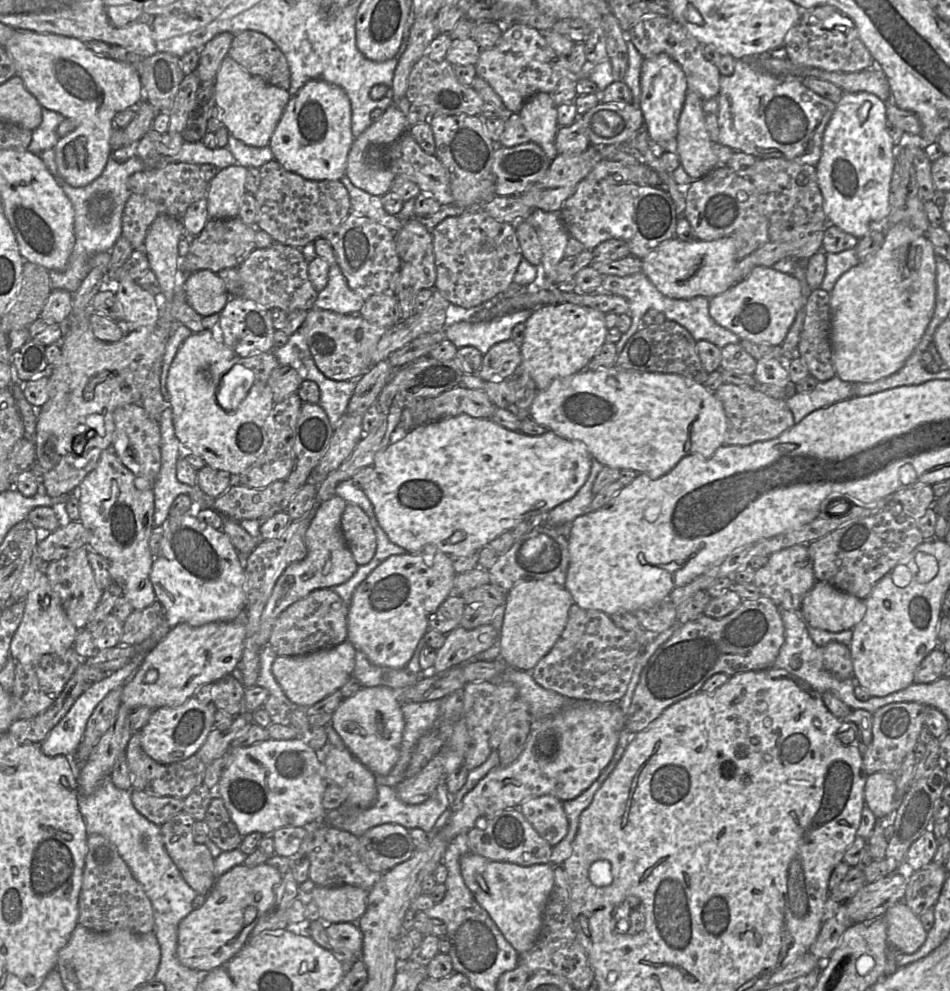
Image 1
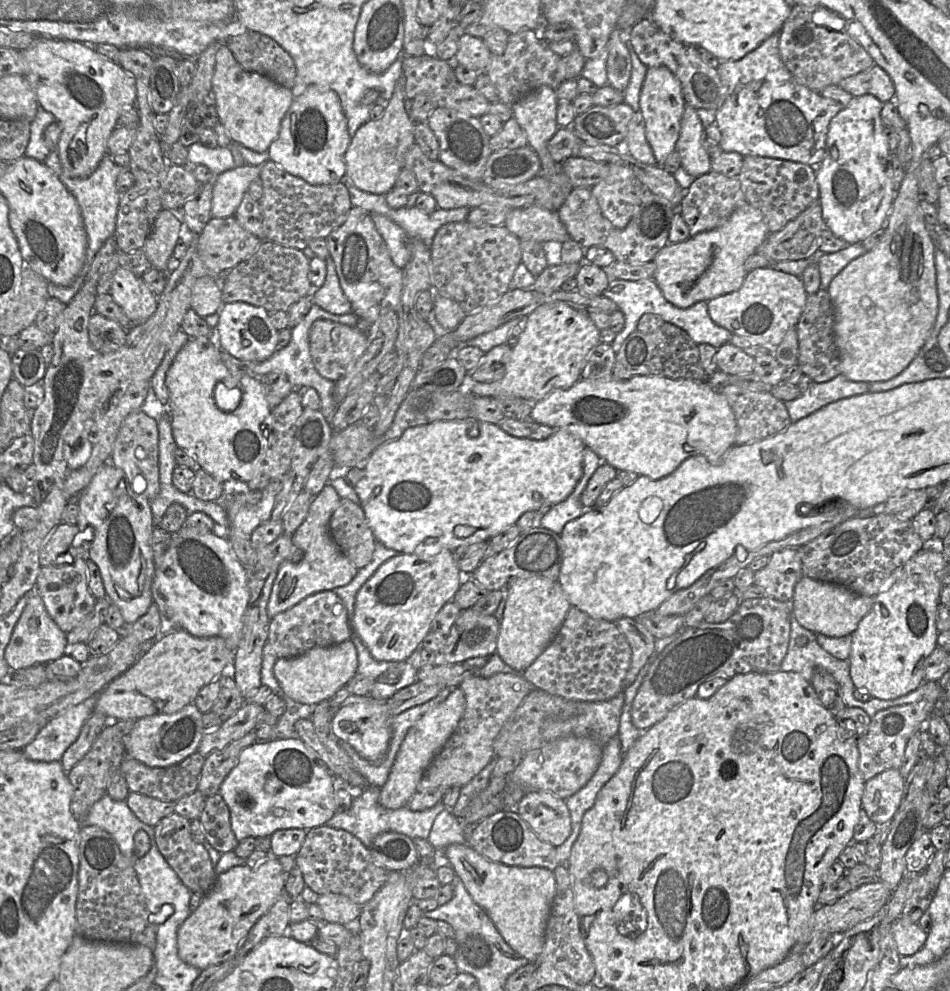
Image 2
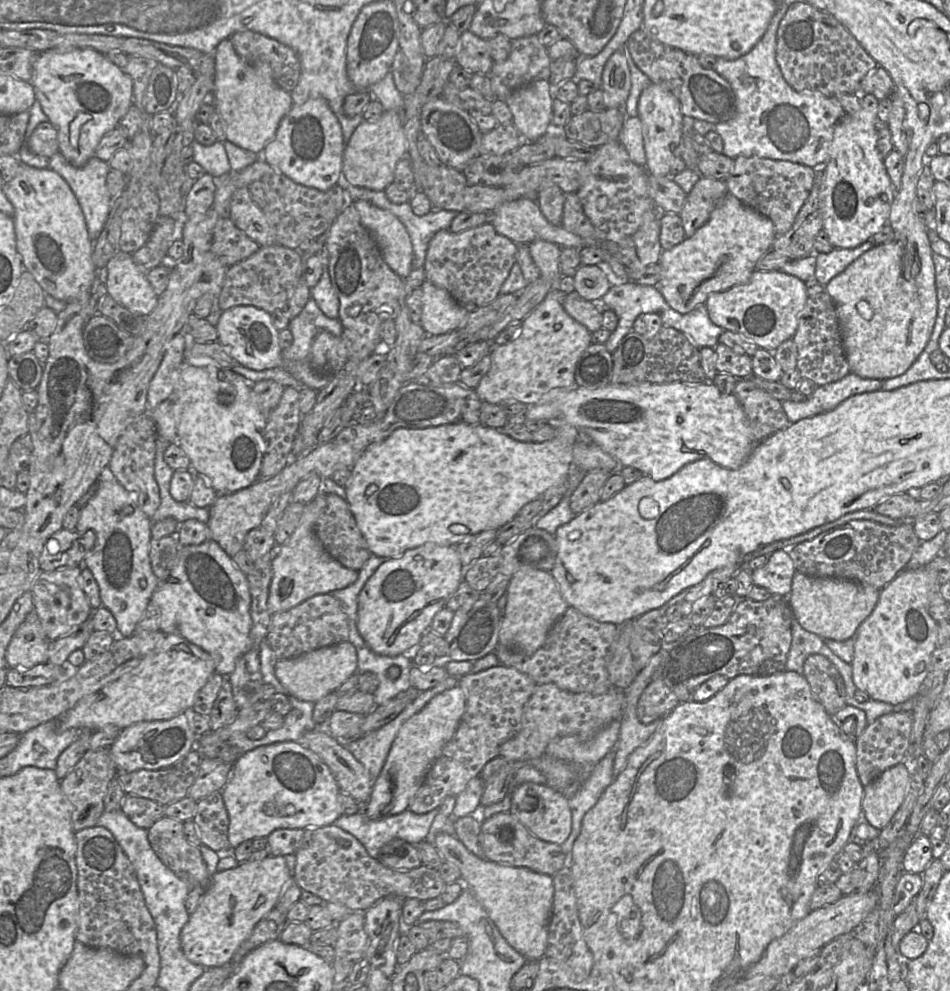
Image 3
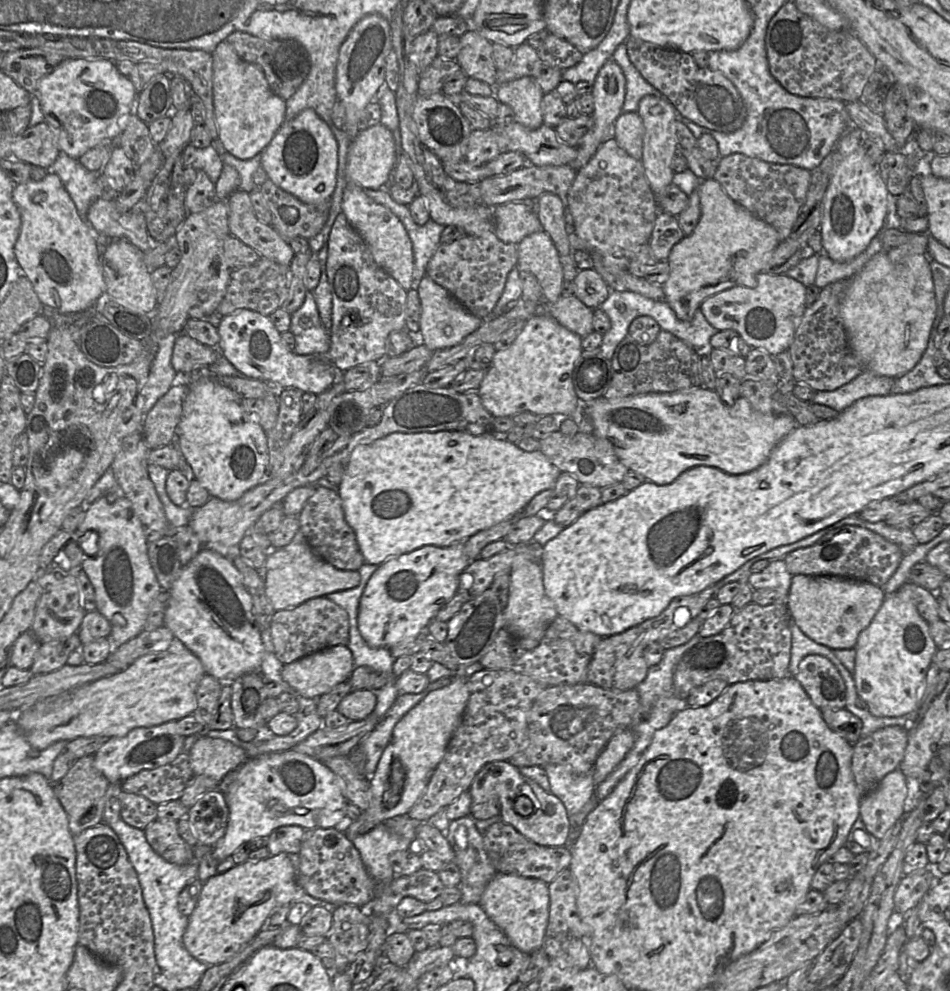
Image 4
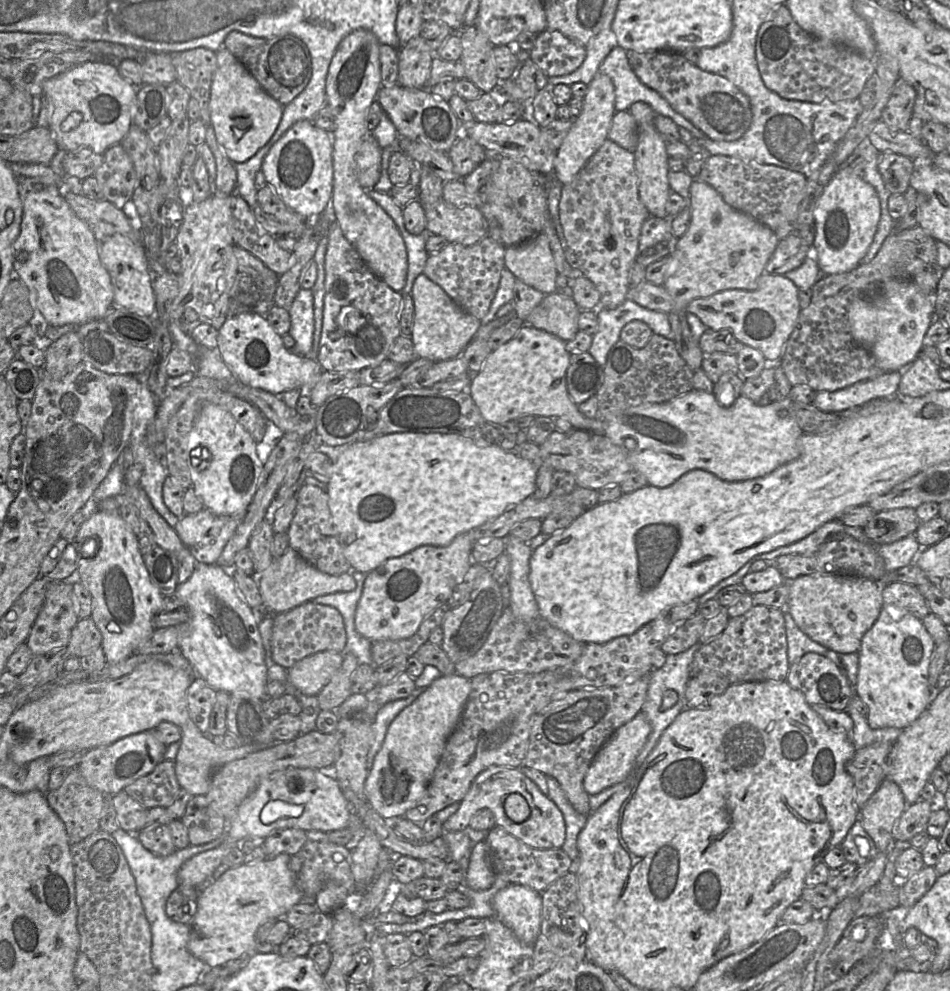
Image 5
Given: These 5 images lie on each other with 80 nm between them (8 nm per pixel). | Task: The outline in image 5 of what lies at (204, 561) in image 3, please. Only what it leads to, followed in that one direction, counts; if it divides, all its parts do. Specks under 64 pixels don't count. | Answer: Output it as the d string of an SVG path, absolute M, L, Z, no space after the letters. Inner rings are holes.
M197 563L192 575L176 588L175 594L189 611L188 621L179 628L179 650L189 661L194 678L201 677L216 691L244 698L265 700L269 682L265 663L265 649L258 628L258 617L253 609L236 593L236 584L229 570L215 564Z

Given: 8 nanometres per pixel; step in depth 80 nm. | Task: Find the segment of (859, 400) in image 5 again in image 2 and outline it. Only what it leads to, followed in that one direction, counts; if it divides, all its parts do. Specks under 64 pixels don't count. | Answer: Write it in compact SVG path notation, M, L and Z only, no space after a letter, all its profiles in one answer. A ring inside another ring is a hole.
M840 374L835 378L813 385L798 398L784 401L792 423L838 400L864 394L869 391L867 382L855 382Z

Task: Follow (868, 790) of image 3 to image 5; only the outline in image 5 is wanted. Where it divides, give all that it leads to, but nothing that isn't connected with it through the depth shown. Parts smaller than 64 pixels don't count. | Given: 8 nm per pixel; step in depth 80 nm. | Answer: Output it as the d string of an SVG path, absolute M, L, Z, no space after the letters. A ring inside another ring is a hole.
M885 779L860 810L862 826L879 852L889 855L894 849L893 827L907 806L900 787Z

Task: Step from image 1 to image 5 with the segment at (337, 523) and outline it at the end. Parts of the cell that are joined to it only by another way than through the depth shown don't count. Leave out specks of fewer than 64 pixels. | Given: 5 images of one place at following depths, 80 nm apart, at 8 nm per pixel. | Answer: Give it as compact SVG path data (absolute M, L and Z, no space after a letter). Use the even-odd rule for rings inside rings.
M288 547L281 557L273 559L266 570L260 574L253 574L252 577L259 587L264 605L276 614L289 611L318 596L353 591L357 585L351 573L335 576L323 573L291 547Z

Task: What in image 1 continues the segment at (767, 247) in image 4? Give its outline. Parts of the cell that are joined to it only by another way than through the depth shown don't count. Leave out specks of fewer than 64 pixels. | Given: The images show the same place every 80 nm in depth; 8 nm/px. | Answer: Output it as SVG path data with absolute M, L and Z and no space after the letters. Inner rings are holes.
M674 236L661 242L642 259L642 273L667 297L691 299L704 296L710 299L735 285L736 253L737 246L732 237L683 241Z

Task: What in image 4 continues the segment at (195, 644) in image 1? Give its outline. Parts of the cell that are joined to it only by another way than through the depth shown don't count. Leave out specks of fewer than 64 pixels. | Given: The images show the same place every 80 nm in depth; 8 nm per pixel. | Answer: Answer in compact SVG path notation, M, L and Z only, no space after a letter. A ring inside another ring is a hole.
M174 637L165 651L142 656L114 675L86 683L19 710L15 713L15 723L22 729L31 747L36 750L44 750L60 740L71 741L79 737L123 737L134 728L157 726L192 715L197 706L197 687L205 674L200 659Z

